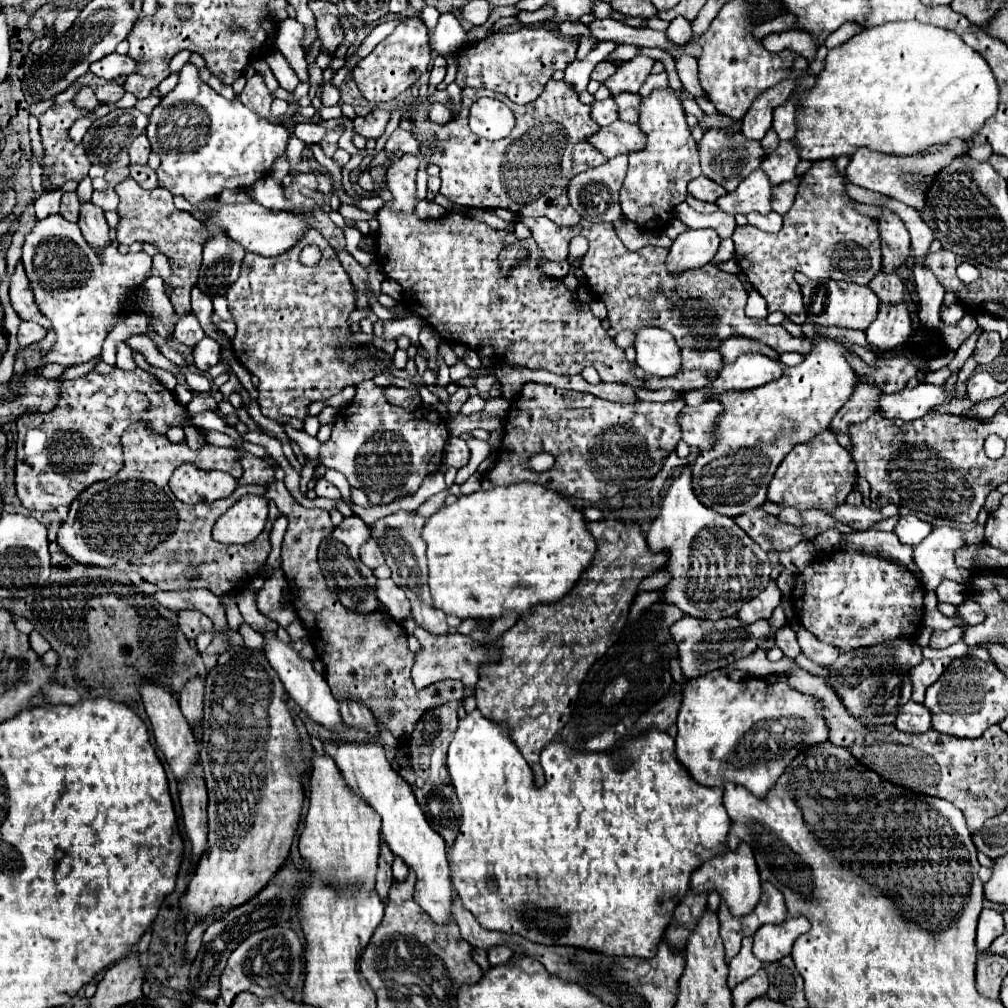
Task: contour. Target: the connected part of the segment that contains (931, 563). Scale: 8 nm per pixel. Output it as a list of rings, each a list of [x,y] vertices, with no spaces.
[[[934,527],[934,531],[914,547],[914,561],[922,571],[924,587],[934,591],[942,579],[952,579],[956,583],[966,583],[970,577],[966,569],[958,569],[954,555],[958,549],[966,547],[964,531],[954,527]]]

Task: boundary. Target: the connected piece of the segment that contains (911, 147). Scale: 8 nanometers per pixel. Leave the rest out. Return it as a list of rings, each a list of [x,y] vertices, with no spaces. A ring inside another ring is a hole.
[[[918,21],[884,23],[864,29],[828,53],[816,85],[800,99],[794,143],[800,149],[800,157],[812,161],[852,155],[856,147],[890,155],[912,155],[934,145],[944,147],[956,137],[970,141],[992,113],[996,113],[998,103],[1000,91],[990,65],[960,35]]]

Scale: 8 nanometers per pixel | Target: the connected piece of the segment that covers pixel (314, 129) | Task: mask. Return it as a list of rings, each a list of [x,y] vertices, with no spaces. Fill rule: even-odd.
[[[296,123],[294,125],[294,135],[304,141],[306,145],[312,145],[312,143],[320,143],[322,137],[326,135],[326,129],[320,127],[320,125],[308,125],[308,123]]]

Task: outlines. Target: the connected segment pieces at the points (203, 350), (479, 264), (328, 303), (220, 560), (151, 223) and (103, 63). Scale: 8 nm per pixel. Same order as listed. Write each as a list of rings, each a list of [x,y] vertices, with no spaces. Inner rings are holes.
[[[204,337],[196,347],[194,347],[194,365],[200,371],[208,371],[220,361],[220,345],[212,337]]]
[[[402,155],[402,159],[400,159],[396,165],[388,167],[386,181],[388,181],[388,189],[390,189],[390,193],[392,193],[392,199],[386,201],[386,205],[384,205],[382,209],[378,209],[378,215],[376,215],[376,219],[380,219],[380,229],[378,229],[378,237],[376,237],[376,261],[382,265],[384,273],[390,275],[390,279],[394,279],[394,281],[398,281],[398,283],[402,285],[406,307],[408,307],[412,313],[424,317],[424,321],[428,321],[428,325],[430,325],[444,341],[452,341],[452,343],[458,343],[458,341],[460,341],[460,343],[464,343],[464,345],[468,345],[468,347],[472,347],[472,349],[474,349],[474,345],[494,345],[494,347],[496,347],[496,355],[502,357],[504,361],[508,361],[510,365],[520,365],[520,367],[528,367],[528,369],[546,369],[546,371],[556,373],[556,375],[578,375],[578,373],[584,369],[584,365],[590,365],[590,367],[594,367],[594,369],[598,371],[600,379],[606,381],[606,383],[614,383],[614,381],[616,381],[616,383],[630,383],[630,385],[634,385],[634,387],[640,387],[640,381],[642,381],[642,377],[644,377],[646,373],[644,373],[640,367],[636,367],[634,363],[628,363],[628,361],[626,361],[624,351],[622,351],[620,347],[614,345],[614,341],[610,339],[610,335],[608,335],[606,329],[602,327],[600,319],[594,317],[590,309],[576,309],[574,303],[572,303],[572,301],[576,299],[576,295],[574,295],[572,291],[568,291],[566,285],[564,285],[562,281],[550,281],[548,275],[544,275],[544,273],[538,271],[538,261],[544,259],[544,255],[542,255],[542,251],[536,247],[536,243],[532,241],[532,237],[520,241],[520,239],[514,237],[514,231],[510,231],[510,229],[496,231],[496,229],[488,227],[486,223],[478,223],[478,221],[474,221],[474,219],[470,219],[470,217],[464,217],[462,213],[448,213],[448,215],[444,215],[444,217],[440,217],[440,219],[420,219],[420,217],[414,213],[414,211],[416,211],[416,201],[418,201],[418,199],[416,199],[416,171],[418,171],[418,163],[420,163],[420,157]],[[510,245],[524,245],[526,251],[528,251],[528,257],[526,257],[524,263],[514,265],[514,267],[510,269],[510,273],[504,275],[504,271],[500,269],[498,257],[500,257],[500,251],[502,251],[504,247],[510,247]]]
[[[306,229],[304,237],[288,249],[288,253],[276,255],[276,257],[262,257],[256,253],[246,253],[240,277],[236,283],[230,285],[228,293],[228,309],[234,315],[236,323],[236,337],[232,339],[232,351],[236,359],[260,379],[258,385],[258,405],[262,415],[284,423],[290,417],[306,419],[306,407],[312,401],[326,401],[332,395],[340,393],[346,385],[358,385],[364,379],[372,379],[378,375],[378,367],[374,365],[378,359],[388,363],[388,355],[376,357],[366,351],[364,345],[342,345],[342,341],[348,337],[348,315],[354,311],[354,287],[348,279],[348,273],[342,269],[336,251],[330,247],[330,243],[316,231]],[[308,243],[320,243],[322,259],[314,267],[304,267],[298,261],[298,253]]]
[[[134,423],[122,435],[124,447],[124,467],[118,475],[108,481],[98,481],[90,485],[72,501],[68,519],[58,531],[58,547],[80,561],[82,565],[96,565],[118,571],[136,571],[142,579],[154,583],[162,591],[174,589],[192,589],[204,587],[214,595],[236,593],[240,585],[260,573],[260,567],[266,563],[270,553],[270,529],[280,515],[274,501],[268,501],[270,515],[264,531],[246,545],[222,545],[212,539],[212,527],[216,519],[232,507],[242,495],[266,495],[266,487],[246,485],[238,487],[230,497],[224,497],[214,503],[196,503],[186,505],[174,497],[168,487],[168,481],[184,463],[192,463],[204,471],[226,471],[234,479],[242,477],[240,455],[230,447],[204,445],[200,451],[190,451],[186,443],[174,445],[164,435],[154,435],[146,425]],[[196,567],[198,577],[188,579],[186,569]]]
[[[128,177],[128,179],[120,181],[114,189],[120,197],[118,243],[132,245],[134,241],[148,241],[148,243],[154,243],[162,253],[166,253],[172,261],[170,301],[174,305],[176,315],[188,313],[190,311],[190,289],[194,287],[198,269],[202,265],[202,245],[206,241],[208,229],[190,213],[178,211],[172,203],[172,193],[168,193],[168,189],[164,189],[164,187],[146,191],[132,177]]]
[[[110,53],[108,57],[102,57],[100,61],[90,65],[90,71],[106,81],[114,81],[118,77],[128,77],[132,73],[136,73],[138,65],[136,61],[132,61],[132,57],[128,55],[118,55],[118,53]]]

